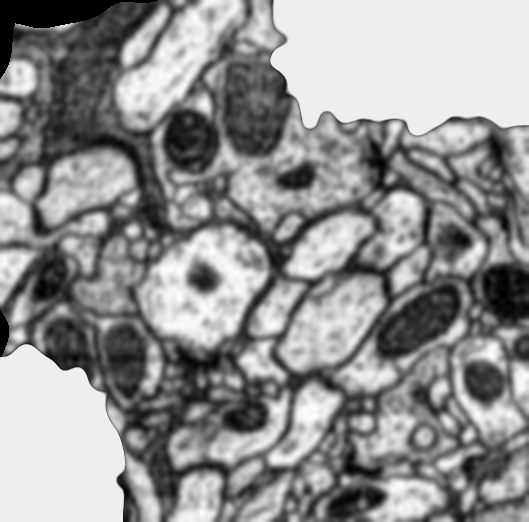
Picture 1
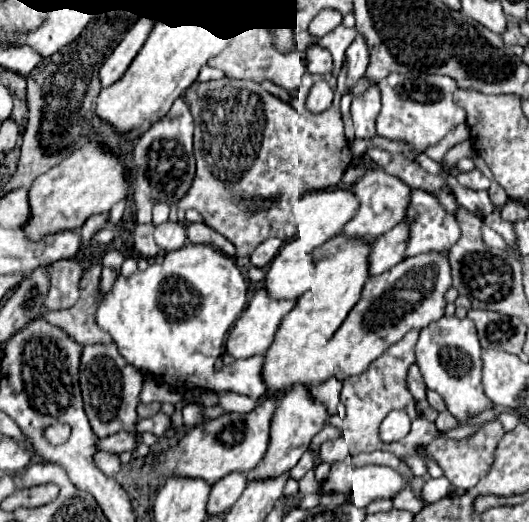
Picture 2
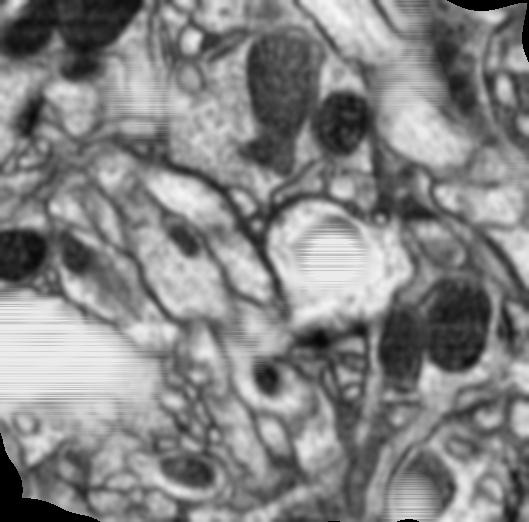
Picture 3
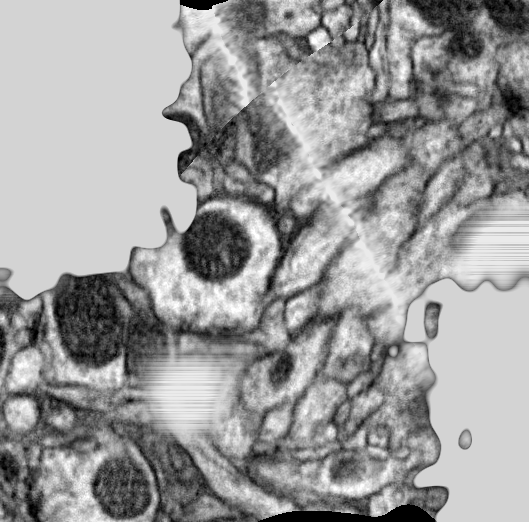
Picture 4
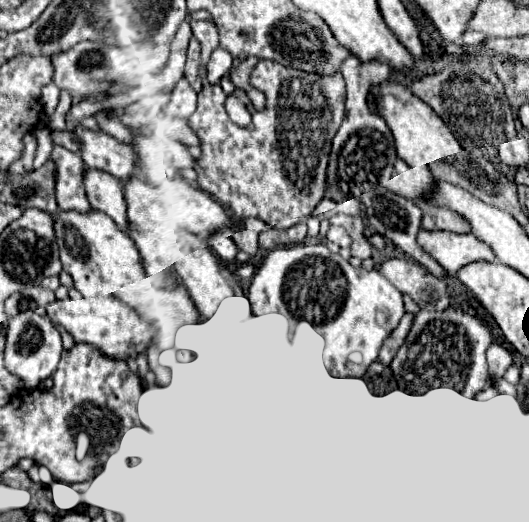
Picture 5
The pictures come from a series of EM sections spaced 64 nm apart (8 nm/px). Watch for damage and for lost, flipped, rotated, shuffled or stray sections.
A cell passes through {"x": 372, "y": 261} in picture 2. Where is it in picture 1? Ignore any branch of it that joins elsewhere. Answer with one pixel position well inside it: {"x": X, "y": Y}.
{"x": 409, "y": 271}

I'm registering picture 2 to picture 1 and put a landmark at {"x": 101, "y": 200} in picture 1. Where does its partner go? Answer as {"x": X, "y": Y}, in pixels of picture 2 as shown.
{"x": 76, "y": 223}

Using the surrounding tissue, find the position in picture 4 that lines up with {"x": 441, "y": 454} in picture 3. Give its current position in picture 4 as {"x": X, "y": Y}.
{"x": 104, "y": 451}

